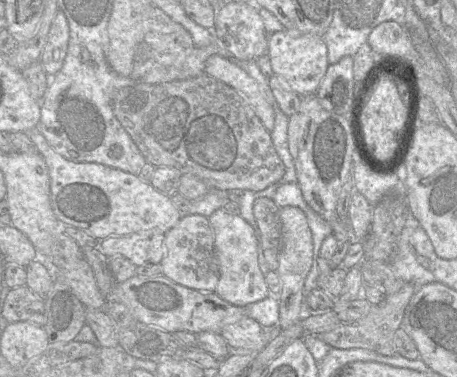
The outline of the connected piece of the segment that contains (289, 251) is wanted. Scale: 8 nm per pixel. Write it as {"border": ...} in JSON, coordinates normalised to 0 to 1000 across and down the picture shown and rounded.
{"border":[[[646,546],[613,554],[615,578],[615,663],[606,727],[615,743],[615,775],[602,790],[611,801],[613,873],[628,873],[659,846],[659,804],[667,740],[683,706],[685,642],[683,621],[665,562]]]}

